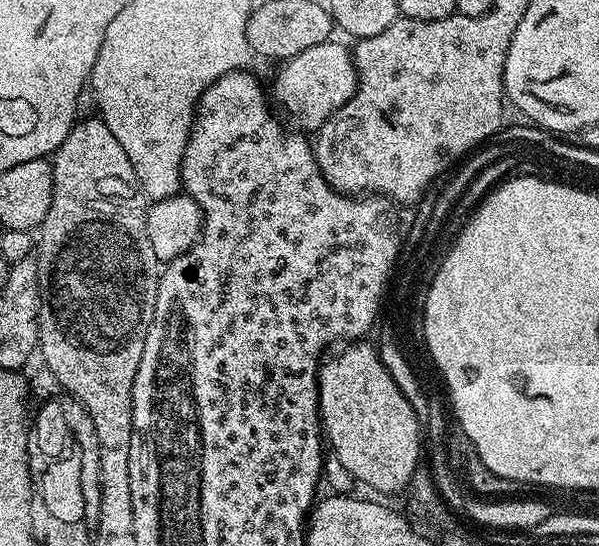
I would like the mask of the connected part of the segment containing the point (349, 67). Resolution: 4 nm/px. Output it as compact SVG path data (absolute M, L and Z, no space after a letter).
M336 39L306 47L306 51L287 58L281 65L284 66L276 77L274 101L296 116L301 130L319 131L325 119L334 115L334 111L338 111L338 107L345 105L356 93L356 64L352 61L352 49L339 45Z

